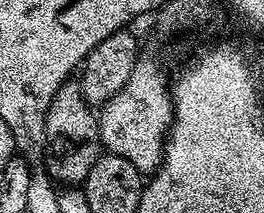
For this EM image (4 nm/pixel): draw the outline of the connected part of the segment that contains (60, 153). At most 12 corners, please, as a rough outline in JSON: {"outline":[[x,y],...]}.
{"outline":[[78,79],[45,114],[43,164],[79,186],[99,161],[99,122]]}

